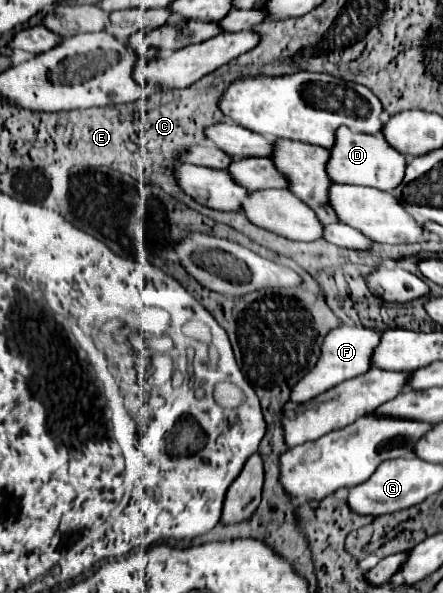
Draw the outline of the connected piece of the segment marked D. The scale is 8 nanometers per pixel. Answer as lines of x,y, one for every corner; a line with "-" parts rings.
340,127
336,135
336,143
330,149
332,157
328,163
330,177
334,183
344,183
344,185
364,185
364,187
374,187
380,191
392,191
396,189
402,179
404,179
404,169
408,165
406,157
398,153
394,147
388,145
382,133
378,135
364,135
364,133
354,133
348,127

